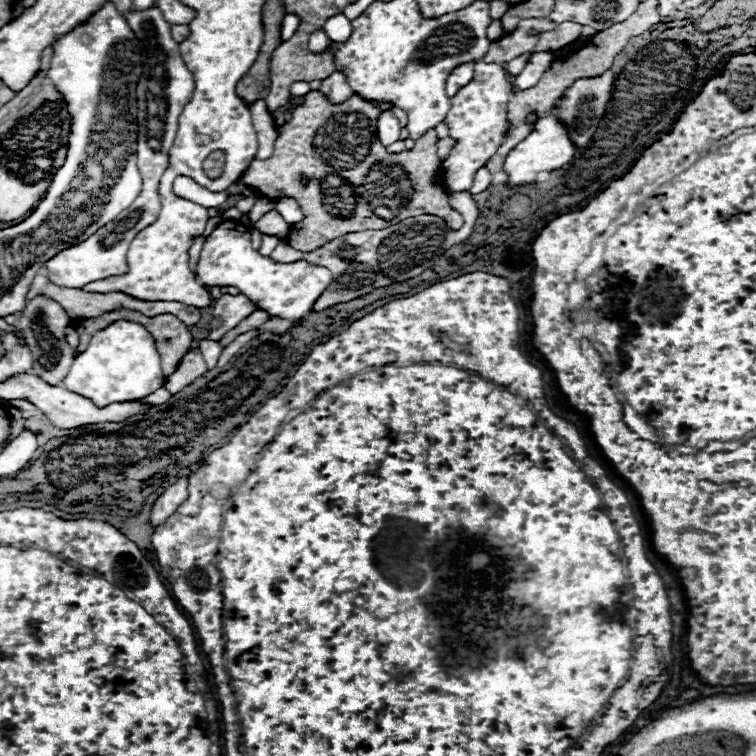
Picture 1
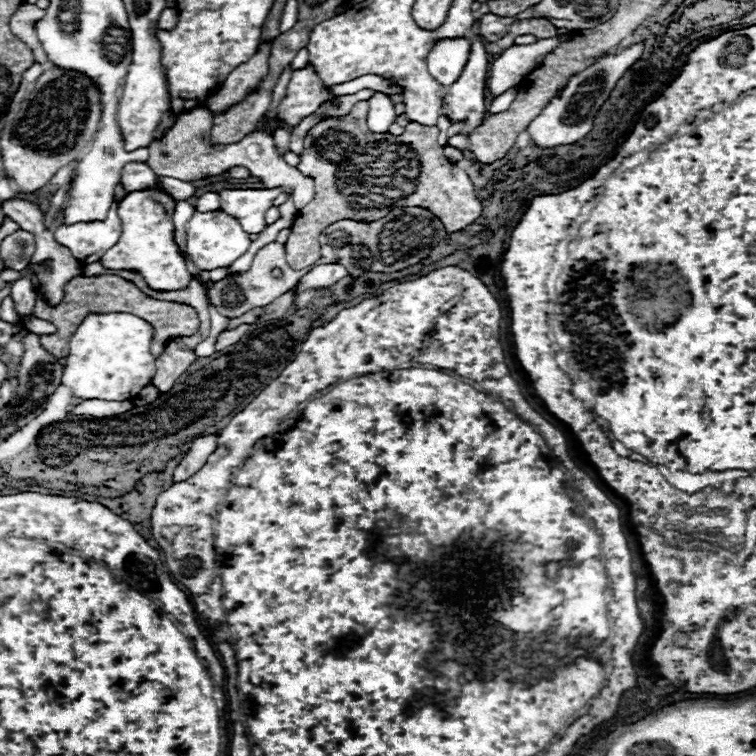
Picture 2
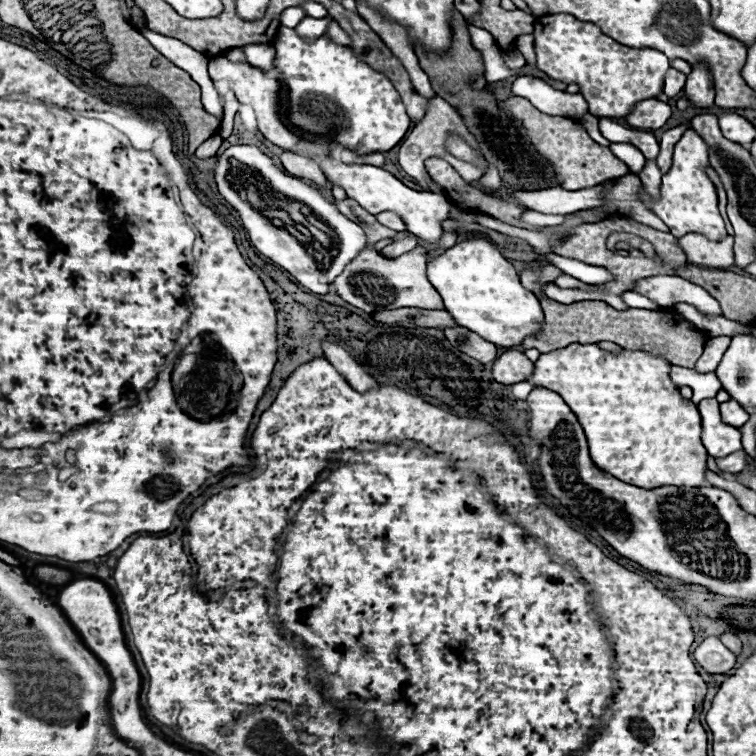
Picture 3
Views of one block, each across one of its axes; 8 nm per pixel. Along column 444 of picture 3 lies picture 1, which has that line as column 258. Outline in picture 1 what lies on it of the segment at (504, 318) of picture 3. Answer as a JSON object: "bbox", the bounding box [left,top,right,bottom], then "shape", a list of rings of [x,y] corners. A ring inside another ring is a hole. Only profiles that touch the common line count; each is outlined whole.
{"bbox":[198,220,332,320],"shape":[[[226,220],[206,238],[198,260],[198,280],[204,286],[236,286],[244,296],[248,296],[258,310],[268,312],[270,318],[298,320],[310,312],[314,300],[330,286],[332,274],[324,266],[308,264],[306,260],[280,264],[270,256],[262,256],[252,248],[250,230],[240,222]]]}

